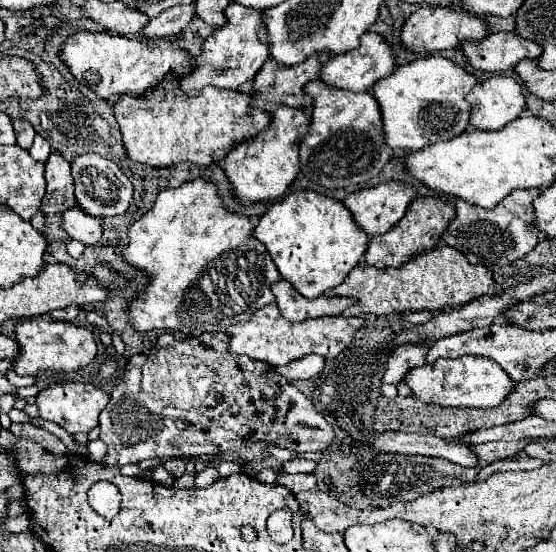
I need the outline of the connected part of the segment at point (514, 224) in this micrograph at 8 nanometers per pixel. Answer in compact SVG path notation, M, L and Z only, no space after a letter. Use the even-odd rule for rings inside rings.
M536 188L514 190L492 210L470 204L466 200L456 200L456 218L450 220L446 232L442 234L442 240L448 246L460 250L468 258L468 262L476 264L484 264L484 258L489 258L488 266L492 266L492 258L494 262L502 258L510 262L524 258L540 242L540 230L536 230L534 226L536 216L532 210L532 200L538 196L540 190Z

